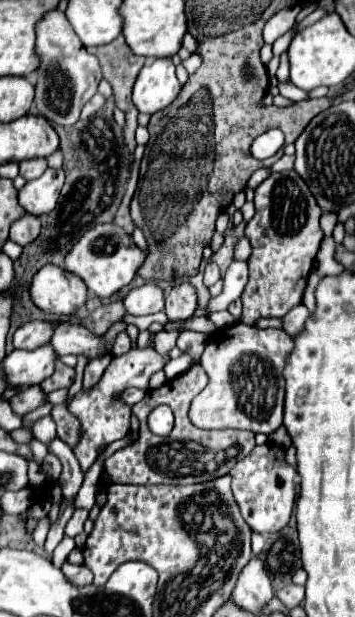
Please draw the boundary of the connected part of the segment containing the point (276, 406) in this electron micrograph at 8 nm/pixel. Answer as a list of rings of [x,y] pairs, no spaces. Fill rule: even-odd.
[[[234,323],[212,333],[200,359],[210,381],[192,401],[190,421],[200,429],[246,429],[272,435],[282,425],[282,369],[292,345],[292,337],[282,329],[258,329],[244,323]]]

